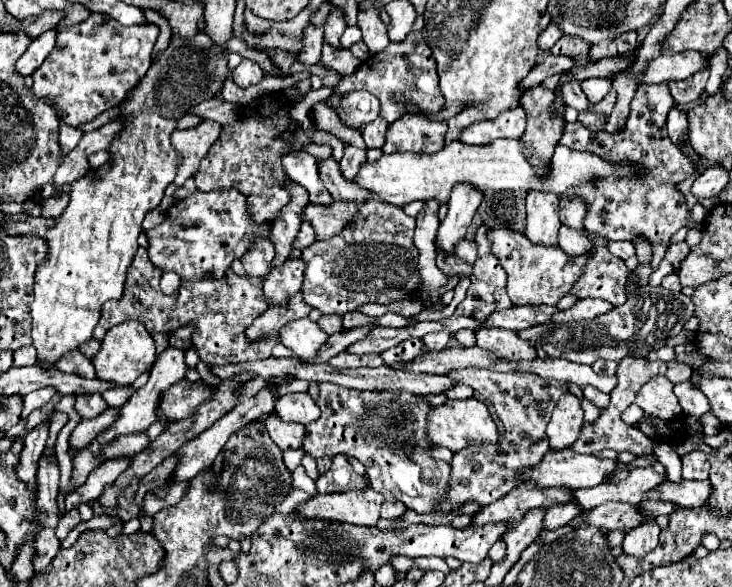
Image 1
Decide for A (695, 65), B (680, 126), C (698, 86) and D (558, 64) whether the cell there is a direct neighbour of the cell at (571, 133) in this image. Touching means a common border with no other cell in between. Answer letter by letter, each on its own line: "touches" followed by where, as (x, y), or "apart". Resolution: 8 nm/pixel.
A: touches (653, 83)
B: touches (667, 129)
C: touches (670, 93)
D: apart

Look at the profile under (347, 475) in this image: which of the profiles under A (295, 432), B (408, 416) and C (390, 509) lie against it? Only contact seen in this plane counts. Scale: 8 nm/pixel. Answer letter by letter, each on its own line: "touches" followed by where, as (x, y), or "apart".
A: apart
B: touches (341, 453)
C: apart

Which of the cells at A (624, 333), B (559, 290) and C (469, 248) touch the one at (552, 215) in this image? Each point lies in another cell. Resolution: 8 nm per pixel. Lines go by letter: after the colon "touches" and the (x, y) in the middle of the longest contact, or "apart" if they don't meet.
A: apart
B: touches (538, 243)
C: apart

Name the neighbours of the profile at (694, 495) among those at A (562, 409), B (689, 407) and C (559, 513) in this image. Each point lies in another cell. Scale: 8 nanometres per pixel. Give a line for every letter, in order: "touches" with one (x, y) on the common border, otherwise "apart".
A: apart
B: apart
C: apart

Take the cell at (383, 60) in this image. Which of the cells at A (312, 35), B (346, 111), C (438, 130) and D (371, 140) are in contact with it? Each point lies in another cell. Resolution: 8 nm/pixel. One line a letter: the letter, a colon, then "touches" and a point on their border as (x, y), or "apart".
A: touches (307, 63)
B: touches (370, 93)
C: touches (397, 119)
D: touches (384, 119)

